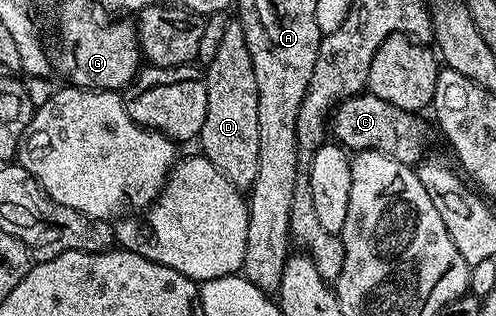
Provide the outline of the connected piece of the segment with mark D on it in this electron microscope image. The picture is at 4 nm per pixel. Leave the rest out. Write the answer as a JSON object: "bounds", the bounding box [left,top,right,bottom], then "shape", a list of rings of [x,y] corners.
{"bounds":[197,22,261,190],"shape":[[[229,22],[225,28],[225,38],[221,38],[221,47],[217,49],[217,58],[206,65],[205,83],[209,106],[205,106],[205,126],[201,126],[197,137],[202,155],[206,156],[229,182],[233,182],[240,190],[250,189],[257,178],[259,155],[261,154],[261,126],[257,126],[257,78],[253,78],[253,58],[249,54],[249,46],[245,42],[245,30],[238,22]]]}

